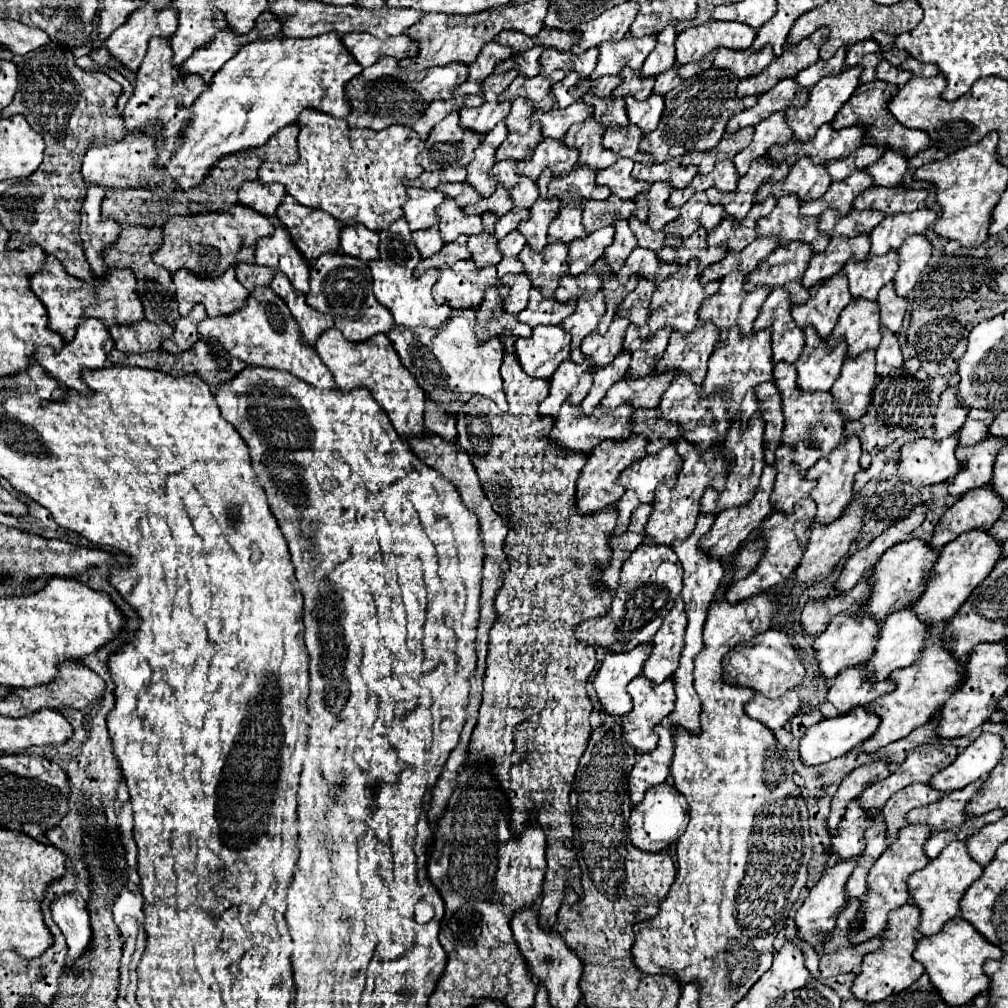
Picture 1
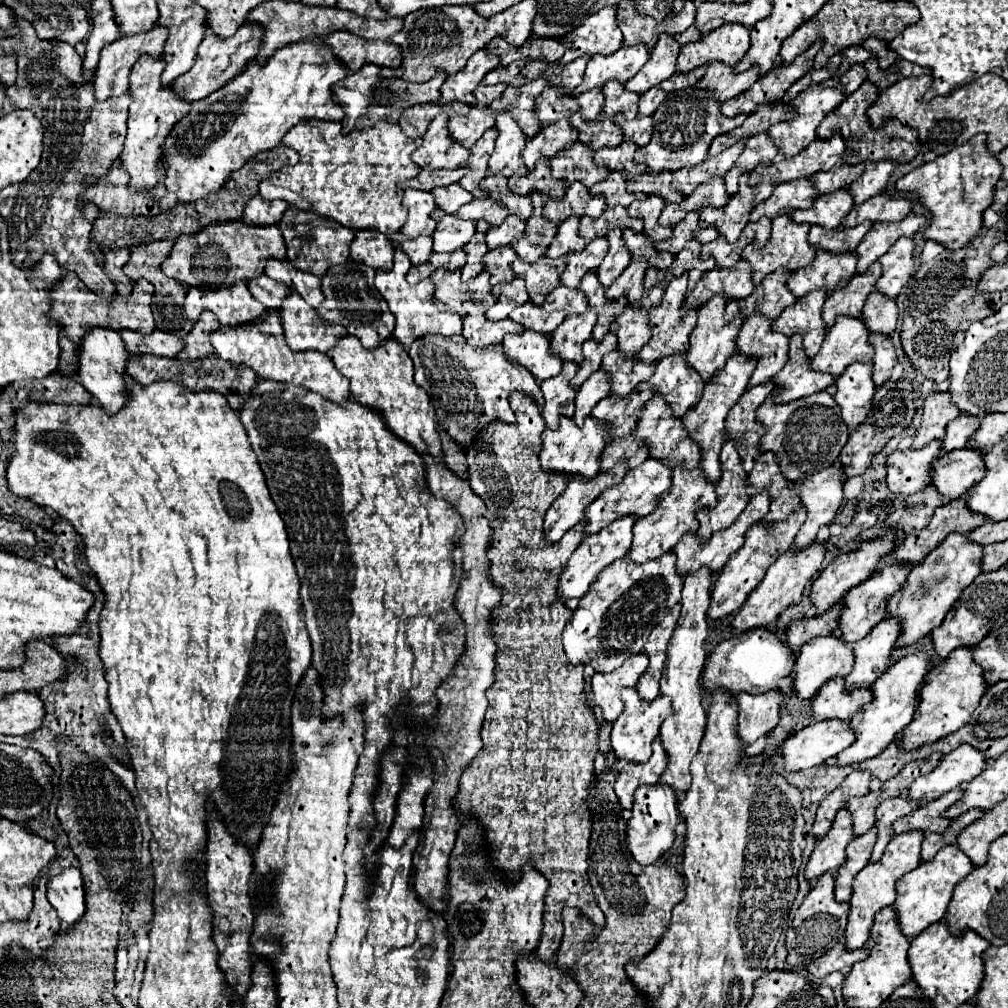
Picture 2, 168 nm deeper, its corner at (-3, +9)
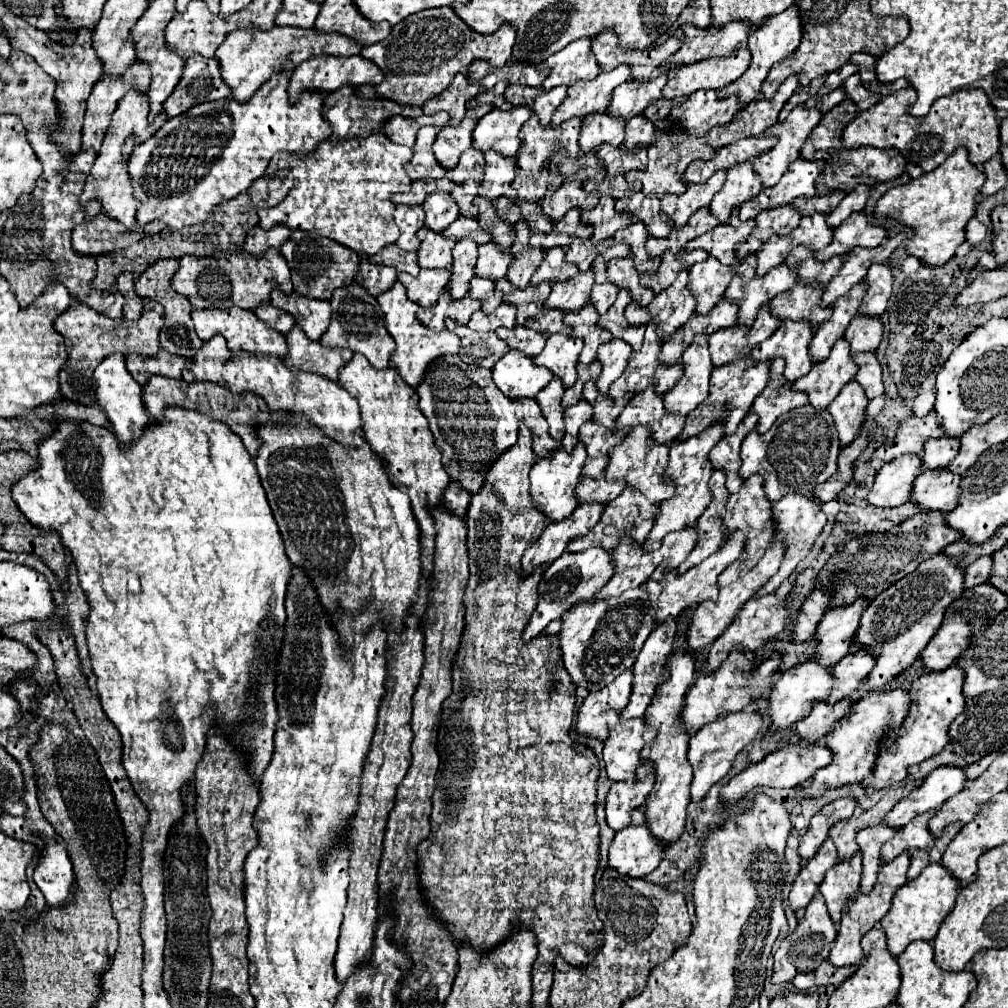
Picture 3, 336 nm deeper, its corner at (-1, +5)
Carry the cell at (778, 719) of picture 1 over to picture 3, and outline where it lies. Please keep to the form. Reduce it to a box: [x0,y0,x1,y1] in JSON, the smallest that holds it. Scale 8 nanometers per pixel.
[689,710,763,802]

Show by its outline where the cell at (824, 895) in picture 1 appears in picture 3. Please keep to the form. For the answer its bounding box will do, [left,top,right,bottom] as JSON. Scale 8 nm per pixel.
[773,894,837,984]

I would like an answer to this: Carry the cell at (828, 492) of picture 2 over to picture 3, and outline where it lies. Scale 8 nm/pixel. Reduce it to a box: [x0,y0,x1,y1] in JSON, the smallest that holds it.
[757,494,827,596]

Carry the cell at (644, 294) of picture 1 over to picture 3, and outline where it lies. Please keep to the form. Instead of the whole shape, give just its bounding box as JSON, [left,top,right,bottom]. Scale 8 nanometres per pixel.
[597,338,633,394]

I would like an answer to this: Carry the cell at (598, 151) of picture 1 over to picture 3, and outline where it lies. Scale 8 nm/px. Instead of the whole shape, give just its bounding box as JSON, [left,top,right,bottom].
[541,180,599,222]

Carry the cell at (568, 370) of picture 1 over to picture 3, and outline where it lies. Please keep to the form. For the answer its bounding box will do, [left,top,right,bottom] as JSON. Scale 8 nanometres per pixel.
[535,378,565,442]

